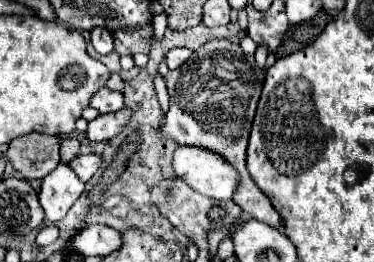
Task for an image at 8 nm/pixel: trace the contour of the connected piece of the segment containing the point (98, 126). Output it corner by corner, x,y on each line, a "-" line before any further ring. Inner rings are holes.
122,108
122,110
112,112
112,114
100,114
96,120
88,122
86,136
90,142
110,140
122,132
122,128
130,122
130,118
132,118
130,108

